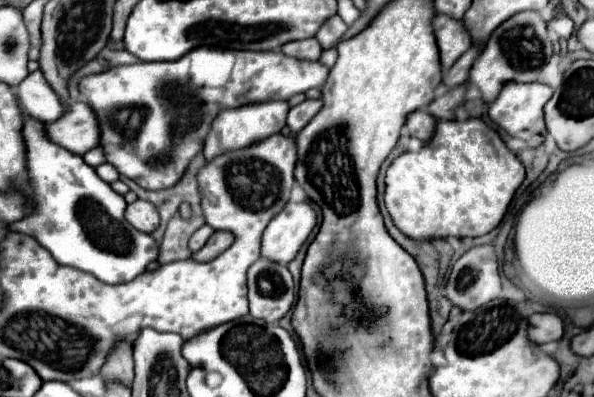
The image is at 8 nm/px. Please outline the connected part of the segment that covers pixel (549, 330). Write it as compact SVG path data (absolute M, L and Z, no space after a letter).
M534 313L530 317L528 335L534 343L558 341L564 335L564 321L554 313Z

